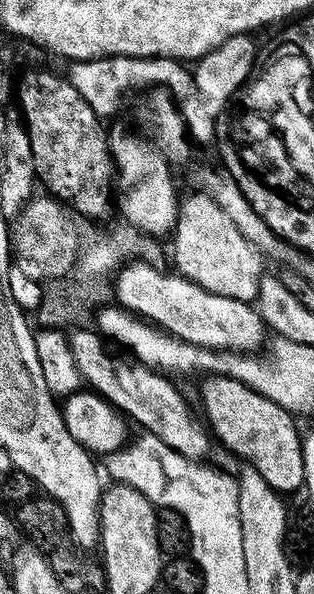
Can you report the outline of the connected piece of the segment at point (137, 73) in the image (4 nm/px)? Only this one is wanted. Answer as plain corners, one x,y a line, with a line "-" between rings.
114,55
107,58
74,60
68,67
70,69
67,78
70,84
103,119
109,119
109,116
115,114
121,105
123,94
135,88
143,91
152,87
164,87
177,99
181,98
183,93
184,64
173,58
133,58

